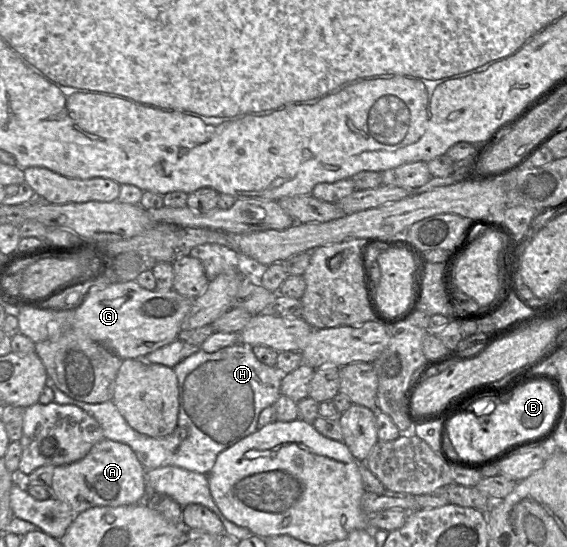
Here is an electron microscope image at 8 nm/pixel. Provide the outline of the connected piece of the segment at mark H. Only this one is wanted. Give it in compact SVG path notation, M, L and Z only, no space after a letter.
M237 343L213 353L199 350L173 367L178 382L179 413L175 430L165 437L152 438L132 429L119 413L112 401L89 404L74 400L61 392L48 377L46 387L53 392L53 402L73 405L83 409L100 424L104 439L128 445L145 470L175 466L188 471L207 475L213 468L217 456L240 440L253 434L258 428L258 418L263 409L272 406L281 396L280 386L283 373L276 367L261 363L254 355L252 346Z

